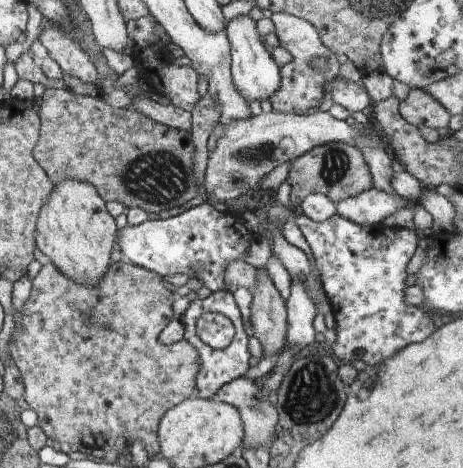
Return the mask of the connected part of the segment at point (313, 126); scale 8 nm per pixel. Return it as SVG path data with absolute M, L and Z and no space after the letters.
M271 111L240 118L221 130L215 149L209 154L204 186L208 195L220 202L240 196L245 198L255 193L262 179L277 166L294 161L322 144L344 142L354 145L356 138L362 134L364 132L358 127L337 120L329 112L319 111L305 116Z

